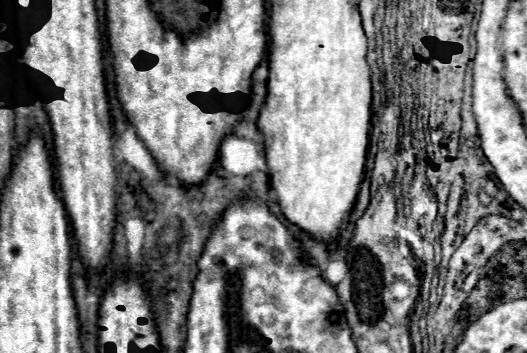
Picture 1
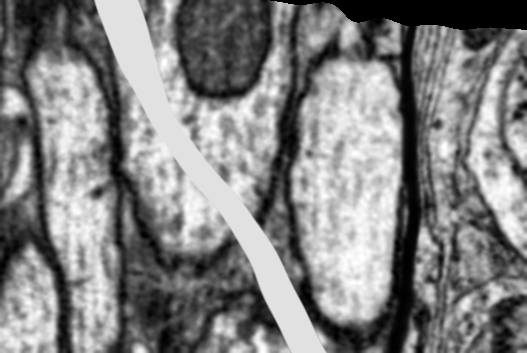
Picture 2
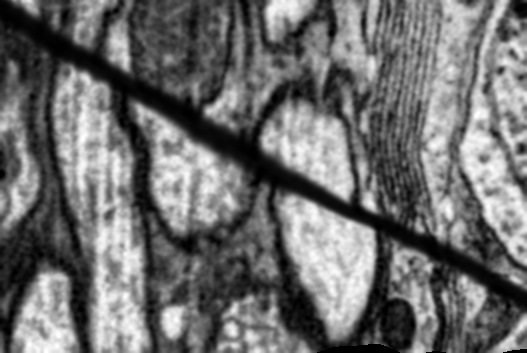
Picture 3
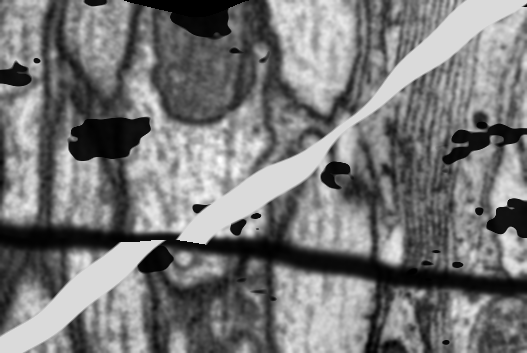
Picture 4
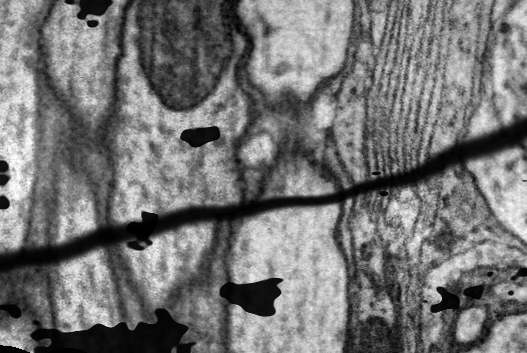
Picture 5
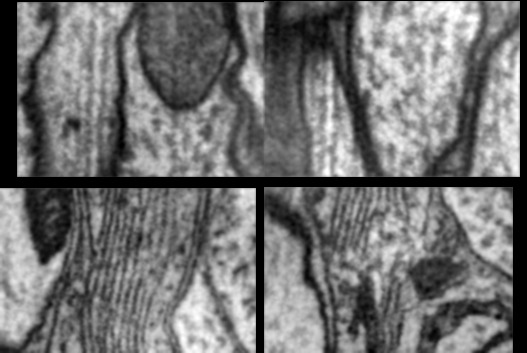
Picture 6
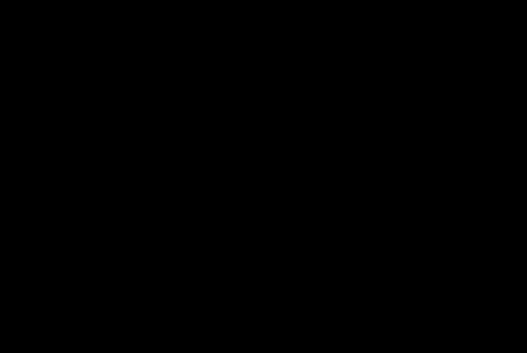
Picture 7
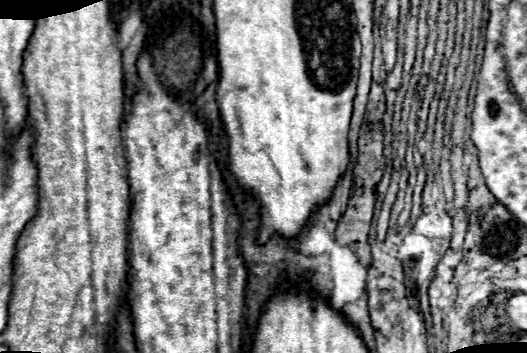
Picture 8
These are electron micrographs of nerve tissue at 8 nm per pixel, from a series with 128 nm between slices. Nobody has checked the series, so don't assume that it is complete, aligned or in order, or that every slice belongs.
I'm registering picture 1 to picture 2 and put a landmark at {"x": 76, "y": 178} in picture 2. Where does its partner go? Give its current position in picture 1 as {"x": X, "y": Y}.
{"x": 75, "y": 131}

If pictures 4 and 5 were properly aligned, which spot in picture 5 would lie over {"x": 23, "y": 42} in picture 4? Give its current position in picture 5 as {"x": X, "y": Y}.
{"x": 19, "y": 42}

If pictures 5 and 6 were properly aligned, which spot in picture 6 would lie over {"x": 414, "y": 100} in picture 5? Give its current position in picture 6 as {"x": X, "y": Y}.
{"x": 127, "y": 279}

